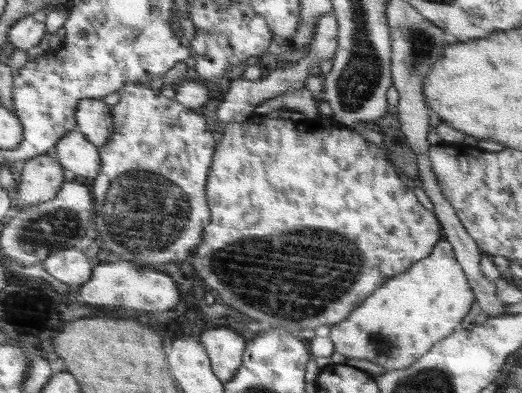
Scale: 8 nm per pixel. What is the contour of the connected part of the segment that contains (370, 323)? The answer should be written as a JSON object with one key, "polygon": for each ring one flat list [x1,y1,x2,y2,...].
{"polygon":[[438,241,429,257,418,261,405,273,392,277,378,289,378,293,370,295,370,301,364,301,350,313,344,322,330,326,330,339,334,342,335,352,346,358,368,360,386,372,394,369,404,369,416,364,425,356,438,340,454,333,458,323,468,315,470,305,474,303,474,293,466,281,466,274,462,273,451,243]]}

